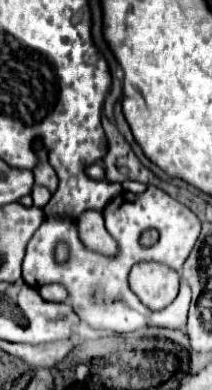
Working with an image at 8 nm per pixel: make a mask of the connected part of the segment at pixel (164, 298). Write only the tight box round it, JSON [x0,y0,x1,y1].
[130,262,178,310]

